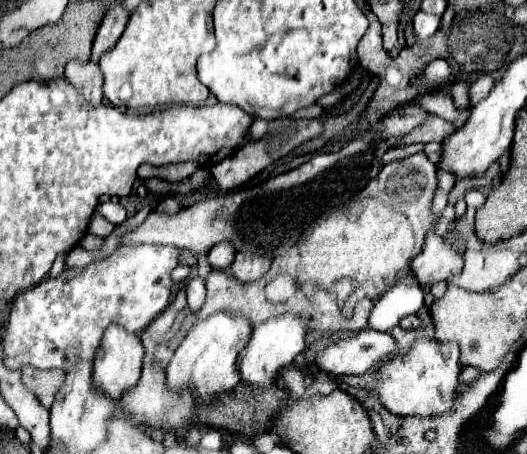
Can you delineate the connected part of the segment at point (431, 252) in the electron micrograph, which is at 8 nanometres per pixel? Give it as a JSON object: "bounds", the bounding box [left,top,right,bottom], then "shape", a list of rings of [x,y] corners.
{"bounds":[412,231,462,287],"shape":[[[430,231],[422,253],[416,255],[412,261],[412,271],[424,287],[452,279],[462,271],[462,263],[462,255],[452,245],[448,245],[440,235]]]}

